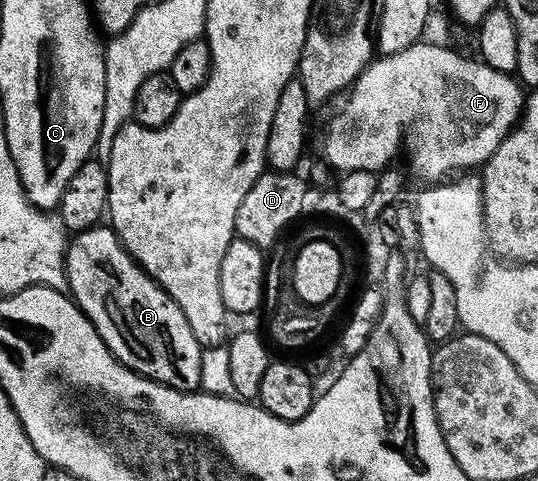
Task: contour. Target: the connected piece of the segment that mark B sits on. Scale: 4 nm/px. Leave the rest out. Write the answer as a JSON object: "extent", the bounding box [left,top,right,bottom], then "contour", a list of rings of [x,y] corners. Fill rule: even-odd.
{"extent":[64,225,204,391],"contour":[[[97,225],[75,232],[71,238],[72,244],[67,245],[64,252],[66,287],[76,306],[94,325],[98,337],[102,337],[106,349],[110,349],[119,363],[142,377],[179,391],[197,390],[202,377],[204,351],[194,337],[194,329],[190,329],[190,321],[186,321],[182,309],[178,309],[175,301],[132,260],[131,253],[121,245],[111,226]]]}

